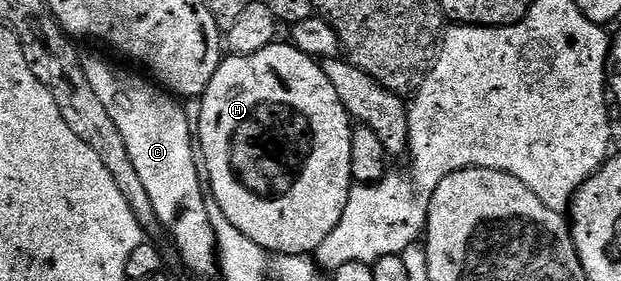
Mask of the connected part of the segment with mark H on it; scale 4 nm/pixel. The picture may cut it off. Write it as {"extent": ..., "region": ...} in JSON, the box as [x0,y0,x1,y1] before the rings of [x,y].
{"extent":[198,43,354,257],"region":[[[274,43],[254,55],[237,57],[228,55],[223,58],[214,71],[214,79],[204,89],[203,97],[199,98],[200,125],[198,121],[198,153],[202,158],[202,169],[206,174],[206,185],[210,190],[211,200],[220,208],[220,217],[230,219],[246,239],[258,243],[269,254],[286,257],[303,257],[315,254],[316,249],[338,227],[338,219],[342,219],[342,211],[346,211],[346,199],[350,195],[354,184],[350,171],[350,139],[354,122],[349,117],[346,107],[342,107],[342,99],[338,99],[338,91],[334,91],[334,83],[326,79],[323,64],[315,57],[308,57],[298,51],[291,43]]]}

